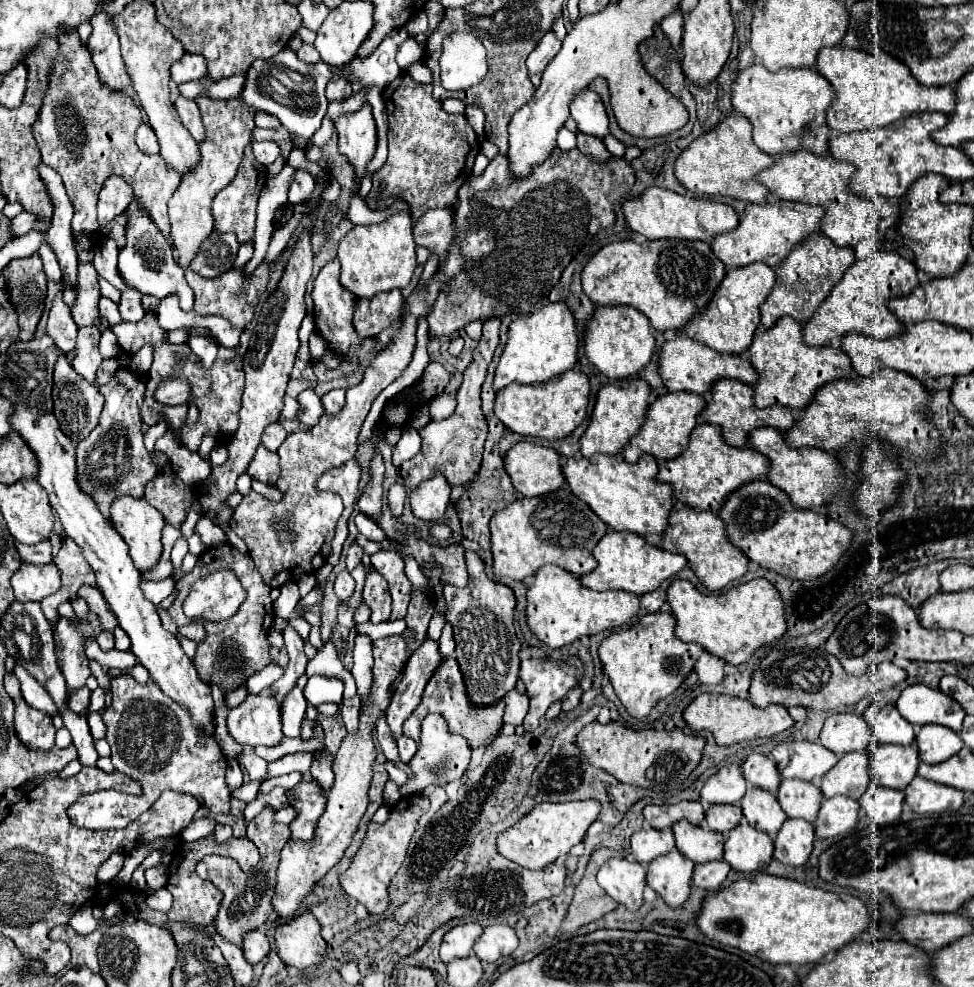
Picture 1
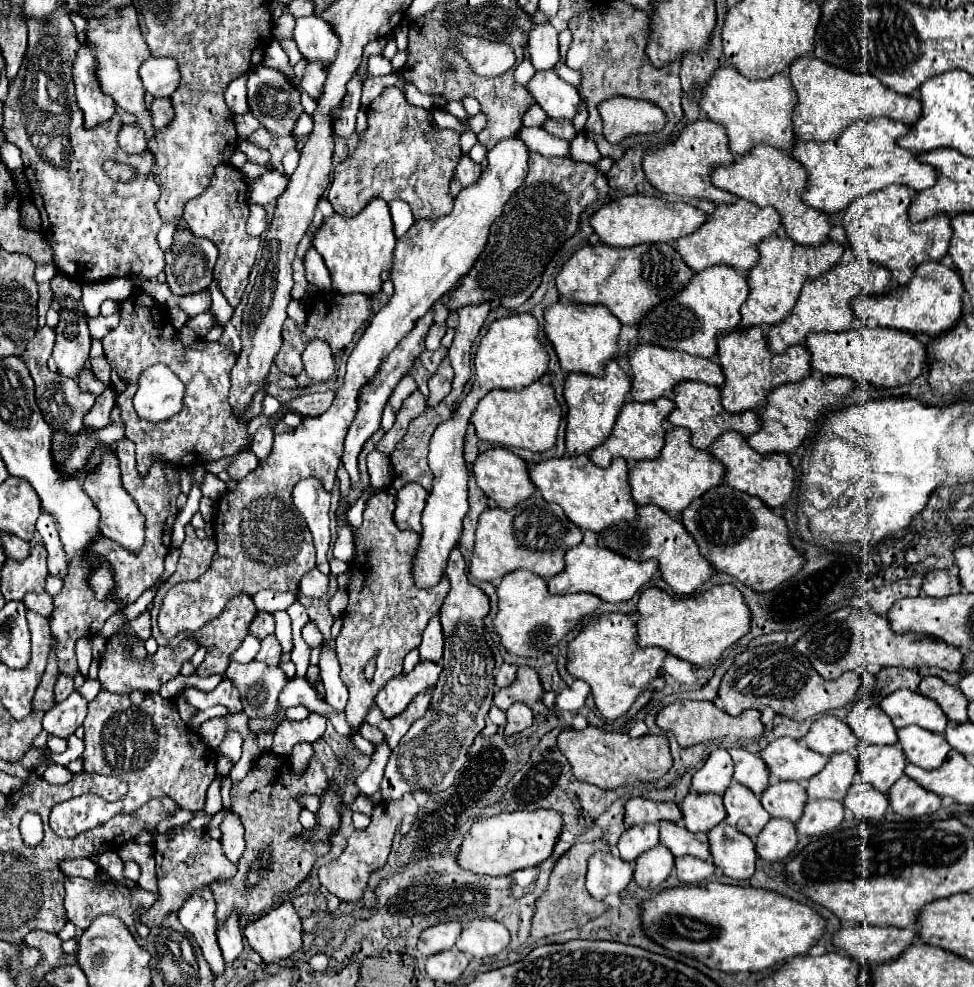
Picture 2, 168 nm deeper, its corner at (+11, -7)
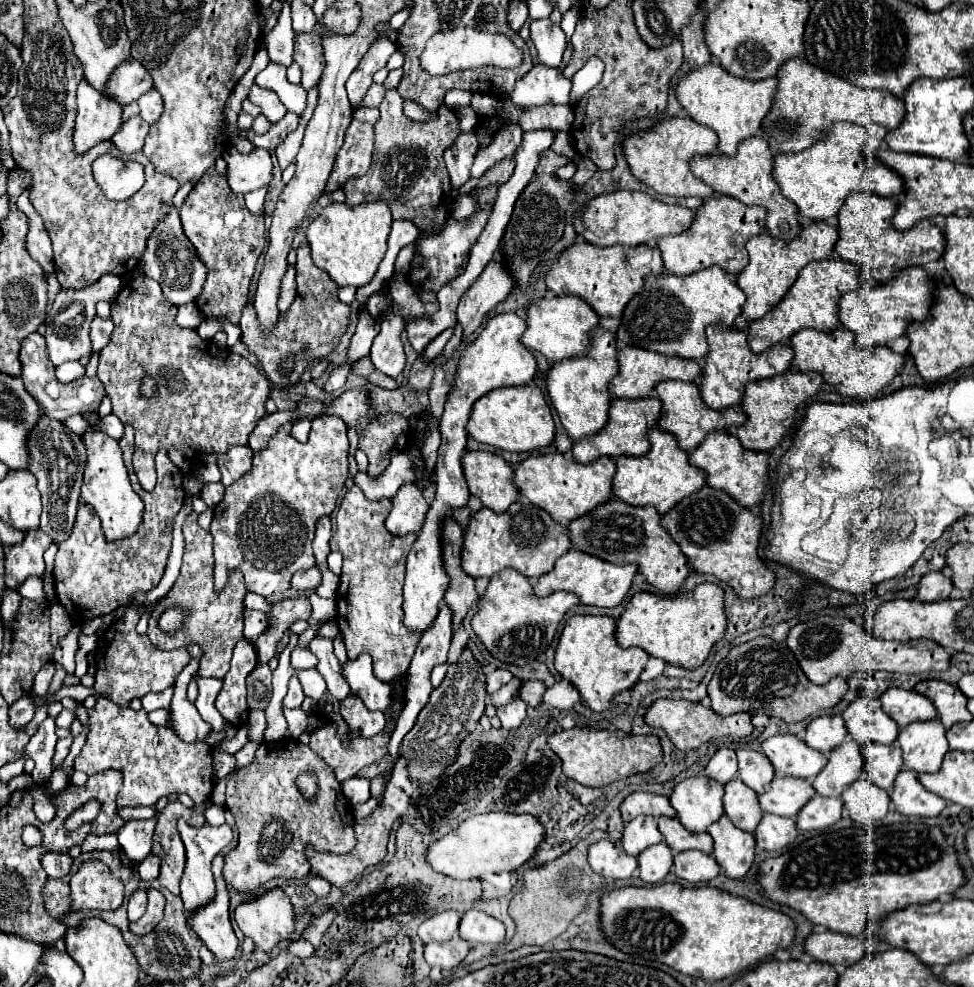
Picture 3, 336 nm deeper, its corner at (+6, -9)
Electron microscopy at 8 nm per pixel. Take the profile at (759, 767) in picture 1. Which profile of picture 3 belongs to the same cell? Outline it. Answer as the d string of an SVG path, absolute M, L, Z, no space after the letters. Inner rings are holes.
M737 749L737 759L739 759L741 781L745 781L757 795L765 793L765 789L775 777L771 761L763 753L753 749Z

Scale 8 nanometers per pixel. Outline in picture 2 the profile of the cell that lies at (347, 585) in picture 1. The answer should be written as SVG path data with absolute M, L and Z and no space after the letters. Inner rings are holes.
M314 567L310 573L306 573L306 575L300 579L298 589L300 589L302 595L322 597L322 595L328 591L328 577Z

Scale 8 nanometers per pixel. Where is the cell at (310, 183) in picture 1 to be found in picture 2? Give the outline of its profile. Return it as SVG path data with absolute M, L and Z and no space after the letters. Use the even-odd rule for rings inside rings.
M270 169L250 183L248 203L272 205L280 197L280 193L284 193L286 187L288 187L288 177Z

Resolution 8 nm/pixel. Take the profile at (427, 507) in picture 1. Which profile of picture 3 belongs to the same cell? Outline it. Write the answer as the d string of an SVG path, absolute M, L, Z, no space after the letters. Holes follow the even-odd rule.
M413 483L403 485L393 501L393 509L385 521L387 529L393 535L409 535L417 533L425 521L425 515L429 511L429 503L423 497L423 491L419 487L413 487Z

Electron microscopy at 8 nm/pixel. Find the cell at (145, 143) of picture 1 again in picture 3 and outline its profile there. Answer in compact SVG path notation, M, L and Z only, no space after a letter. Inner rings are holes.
M137 115L137 117L127 119L127 121L121 125L121 129L113 135L111 141L115 143L115 147L117 147L121 153L131 155L131 153L141 151L147 133L149 133L149 123L145 123L145 121Z

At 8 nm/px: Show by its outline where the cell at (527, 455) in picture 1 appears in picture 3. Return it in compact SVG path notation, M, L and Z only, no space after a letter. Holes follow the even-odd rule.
M467 451L463 455L463 473L471 495L481 497L483 505L495 513L505 513L519 499L519 487L513 483L513 467L495 453Z

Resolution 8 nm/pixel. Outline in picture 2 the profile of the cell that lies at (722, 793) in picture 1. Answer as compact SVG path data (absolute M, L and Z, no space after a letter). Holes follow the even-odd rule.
M714 749L708 761L692 777L692 789L698 793L724 795L732 783L732 757L726 749Z

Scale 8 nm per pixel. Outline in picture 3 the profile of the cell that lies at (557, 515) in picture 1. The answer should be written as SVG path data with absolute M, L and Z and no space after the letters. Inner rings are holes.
M525 499L515 501L505 513L495 513L491 509L481 509L475 513L463 541L463 569L471 577L493 577L501 569L517 569L529 579L537 579L551 571L555 561L573 547L569 529L557 523L545 509L531 505Z

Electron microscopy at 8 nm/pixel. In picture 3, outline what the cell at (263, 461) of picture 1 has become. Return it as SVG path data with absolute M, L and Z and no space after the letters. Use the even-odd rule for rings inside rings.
M247 445L233 447L233 451L221 455L221 459L217 461L221 469L221 483L229 487L233 481L237 481L243 473L251 469L251 461L253 461L253 451Z

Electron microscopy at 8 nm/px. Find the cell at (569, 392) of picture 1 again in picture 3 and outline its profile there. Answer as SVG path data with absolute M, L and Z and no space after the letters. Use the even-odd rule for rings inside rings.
M535 385L505 387L505 389L493 389L491 393L483 395L473 405L473 413L467 423L467 433L473 439L477 439L479 443L487 443L487 445L499 447L503 451L531 453L531 451L549 447L553 443L555 421L553 421L549 405L545 401L545 395L539 387L535 387ZM497 399L501 399L501 401L497 401Z

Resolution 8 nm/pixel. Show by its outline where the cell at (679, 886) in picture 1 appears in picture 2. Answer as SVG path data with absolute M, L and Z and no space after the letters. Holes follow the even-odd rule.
M656 845L636 859L636 883L642 889L656 889L674 869L674 855L668 847Z

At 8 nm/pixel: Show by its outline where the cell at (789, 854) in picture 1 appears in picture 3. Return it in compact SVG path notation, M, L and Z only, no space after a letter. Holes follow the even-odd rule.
M765 813L761 819L761 825L755 831L757 847L765 851L781 851L789 843L793 843L797 837L795 821L789 817L777 817Z

